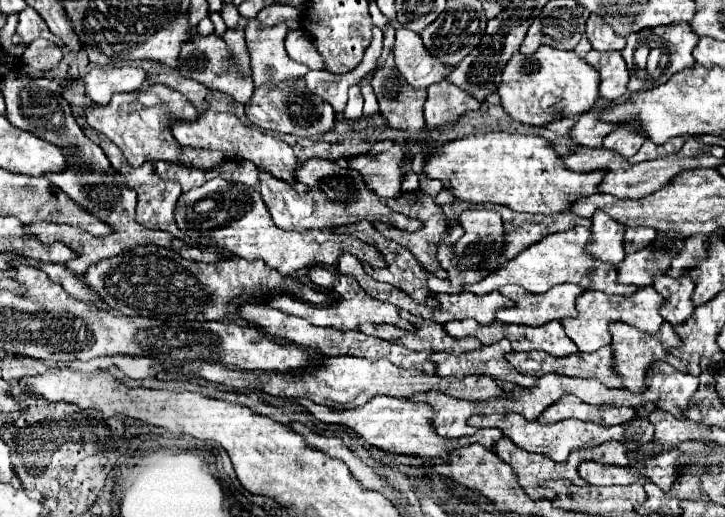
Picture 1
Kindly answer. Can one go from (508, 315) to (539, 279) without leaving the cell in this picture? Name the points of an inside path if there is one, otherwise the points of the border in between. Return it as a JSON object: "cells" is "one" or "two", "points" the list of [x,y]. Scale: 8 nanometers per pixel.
{"cells":"two","points":[[499,290],[501,287],[515,284],[523,287],[529,293],[541,294],[555,288],[557,285],[567,283],[579,285],[583,290]]}

